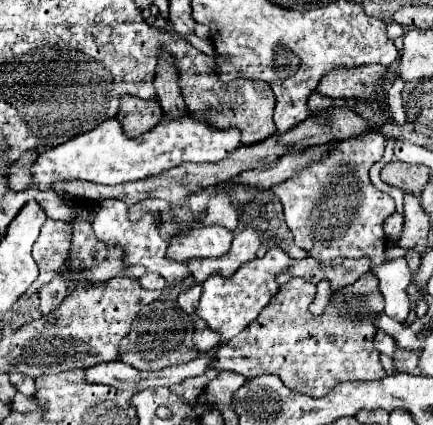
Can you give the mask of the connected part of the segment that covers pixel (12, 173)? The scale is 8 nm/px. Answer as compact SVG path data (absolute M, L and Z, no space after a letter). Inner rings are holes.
M14 161L12 167L8 167L8 187L14 191L22 191L28 187L28 167L32 161Z

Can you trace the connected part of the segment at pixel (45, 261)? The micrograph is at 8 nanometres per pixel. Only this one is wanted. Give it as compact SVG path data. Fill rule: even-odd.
M46 219L40 231L40 237L32 249L40 275L32 283L32 287L24 293L26 299L34 297L46 283L50 283L50 279L58 271L62 271L62 267L68 261L70 245L72 245L72 221Z

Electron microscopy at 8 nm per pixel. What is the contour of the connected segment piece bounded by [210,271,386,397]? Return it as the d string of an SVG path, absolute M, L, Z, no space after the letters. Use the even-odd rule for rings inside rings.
M368 271L354 285L346 287L340 293L332 293L332 303L328 305L322 317L314 317L308 311L310 303L314 301L314 295L316 295L316 285L300 277L290 279L284 287L278 289L276 299L272 299L272 303L268 303L268 307L260 311L256 321L252 321L240 335L236 335L236 339L230 339L228 343L220 343L216 347L210 367L218 371L240 373L246 379L252 379L254 375L262 375L262 373L274 373L282 379L282 383L288 389L310 397L324 397L332 391L332 387L344 381L374 381L386 377L386 371L382 369L380 363L380 353L372 345L376 333L372 321L378 313L382 313L382 295L378 291L378 279Z

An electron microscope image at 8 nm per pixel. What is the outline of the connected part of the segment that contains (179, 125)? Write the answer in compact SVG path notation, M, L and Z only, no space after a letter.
M186 115L184 119L162 119L152 131L144 133L142 139L128 139L118 119L108 119L92 131L72 137L70 141L40 153L31 172L34 176L34 185L42 191L52 189L50 183L54 179L86 179L94 183L116 185L146 179L166 169L178 167L186 161L220 161L228 157L236 147L240 147L238 129L218 131L208 123L194 119L192 115Z

